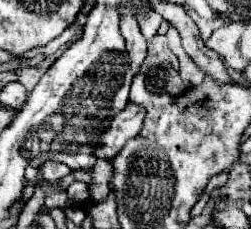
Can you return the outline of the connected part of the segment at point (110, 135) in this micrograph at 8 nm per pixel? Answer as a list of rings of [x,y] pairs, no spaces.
[[[128,101],[128,105],[112,119],[106,133],[98,139],[100,147],[94,151],[96,157],[112,159],[114,155],[118,155],[118,151],[130,139],[134,139],[134,135],[138,135],[144,117],[146,117],[146,111],[142,111],[142,107],[138,107],[136,103]]]

